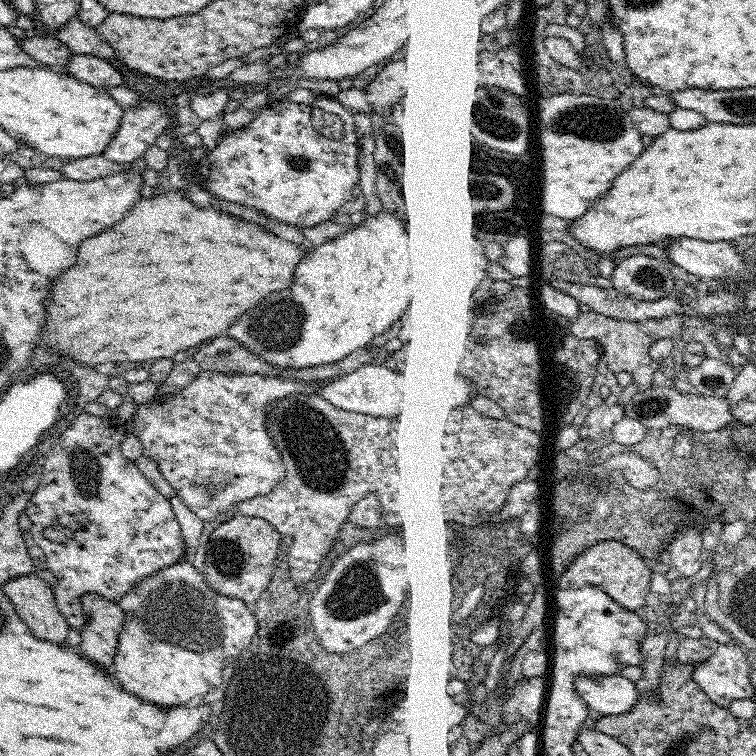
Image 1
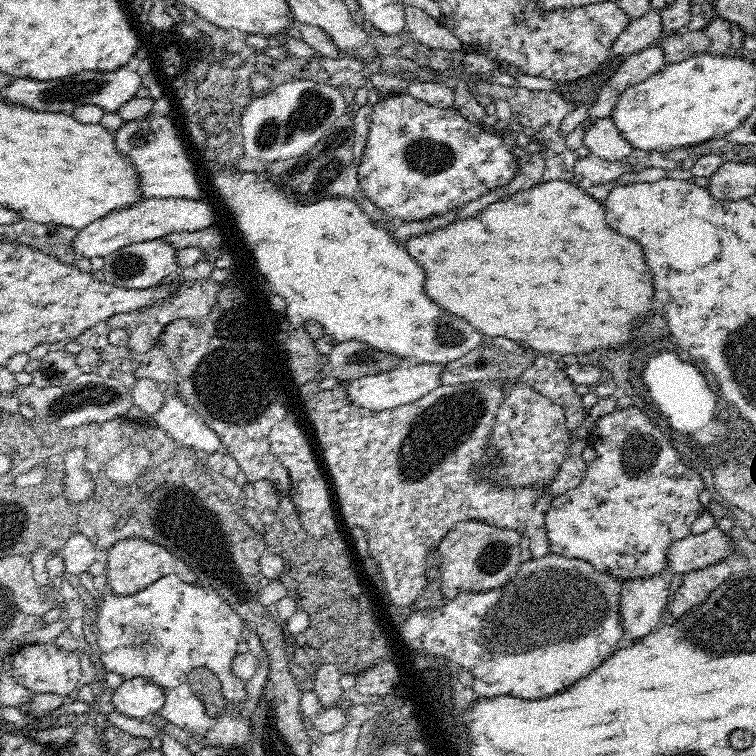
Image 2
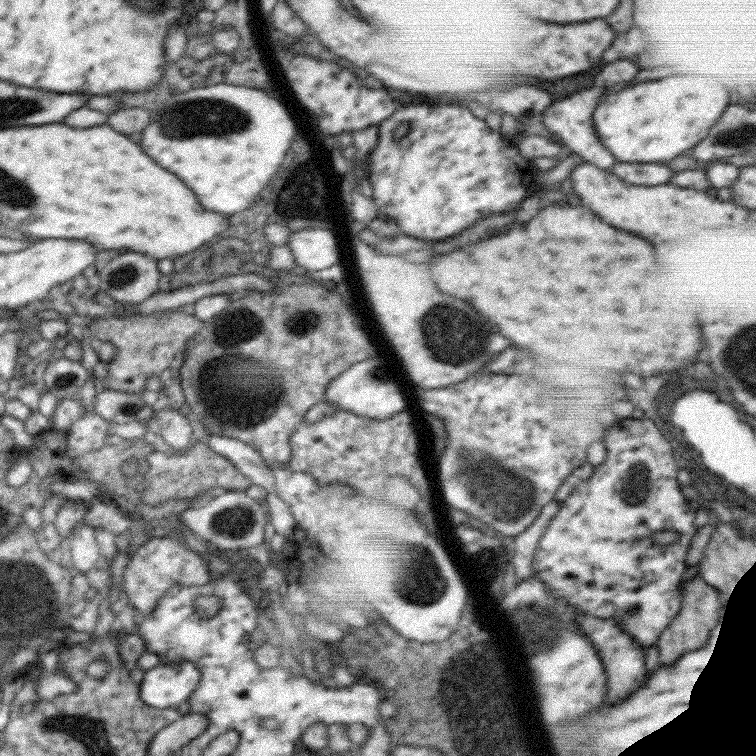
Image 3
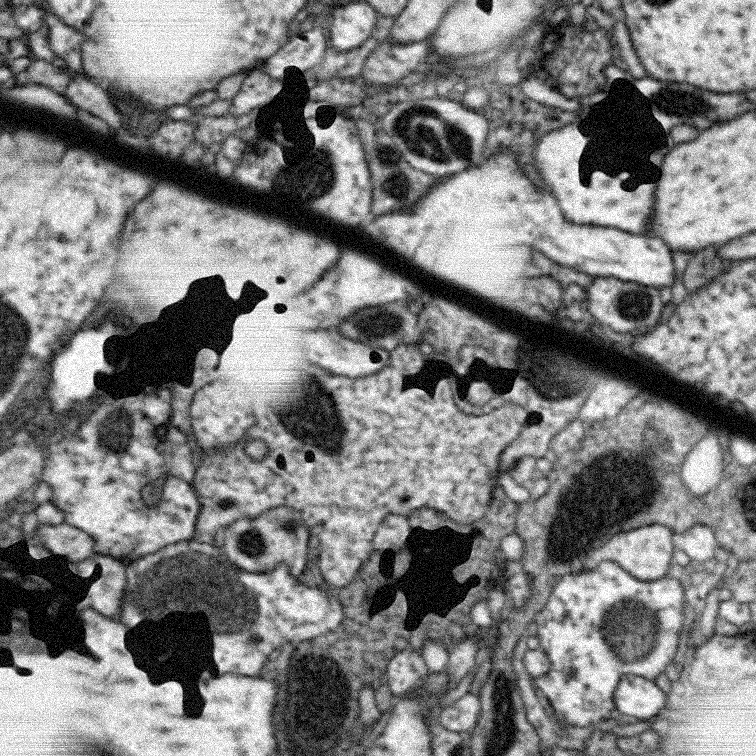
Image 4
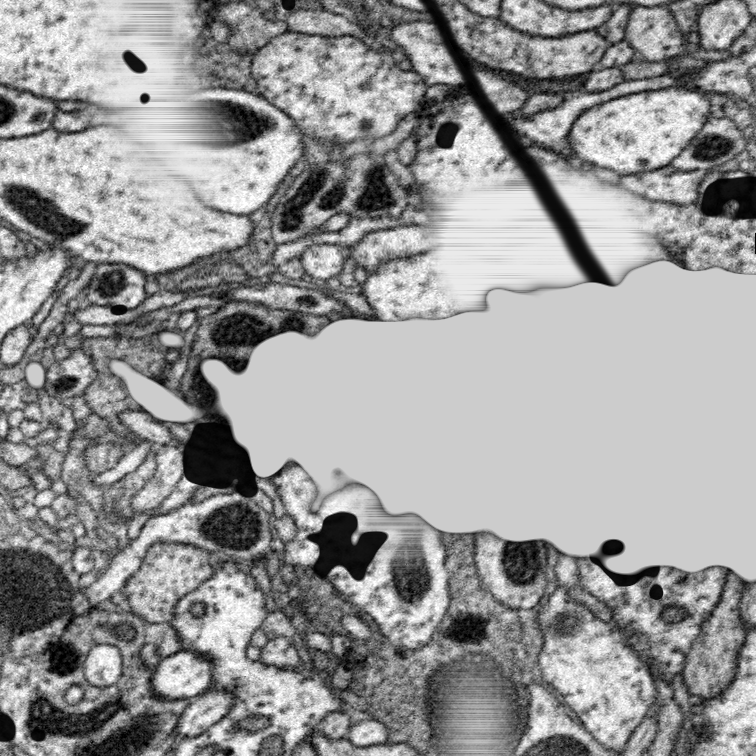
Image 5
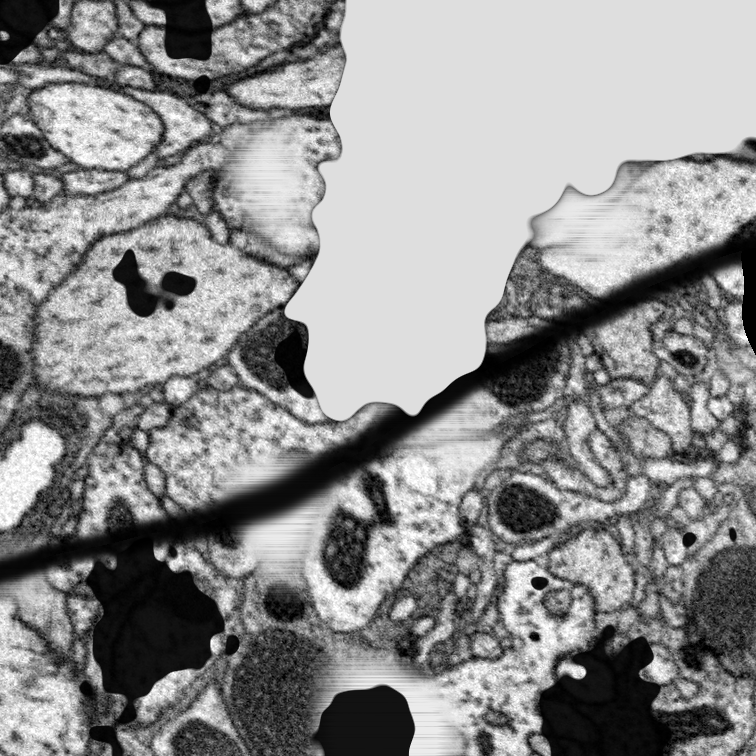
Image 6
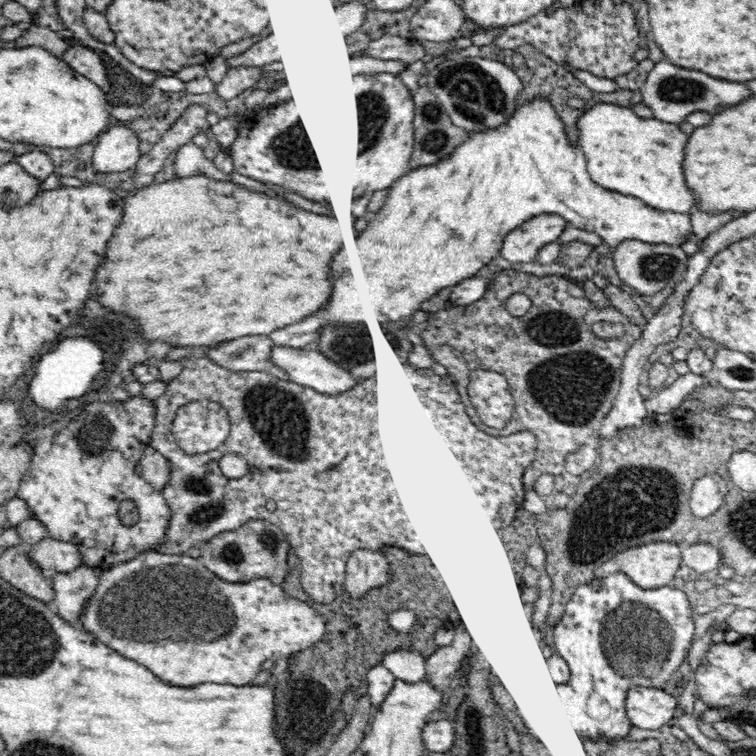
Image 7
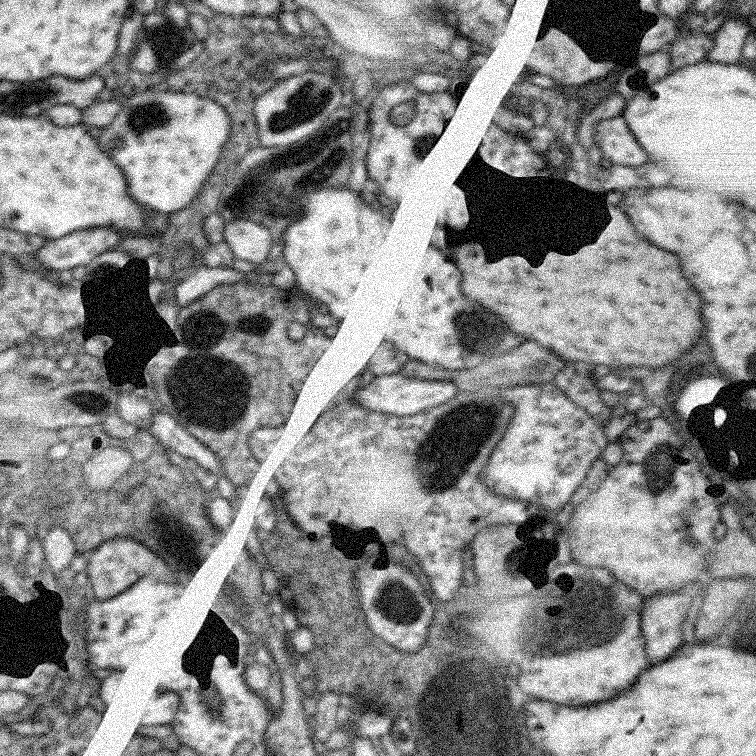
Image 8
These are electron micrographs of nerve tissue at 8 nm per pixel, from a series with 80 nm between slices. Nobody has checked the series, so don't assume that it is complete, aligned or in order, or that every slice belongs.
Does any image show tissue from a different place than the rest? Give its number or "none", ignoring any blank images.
none

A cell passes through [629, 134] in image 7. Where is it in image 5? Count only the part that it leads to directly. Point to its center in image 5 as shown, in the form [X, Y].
[236, 148]

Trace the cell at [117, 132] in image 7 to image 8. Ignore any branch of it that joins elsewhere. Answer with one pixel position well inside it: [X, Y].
[613, 139]

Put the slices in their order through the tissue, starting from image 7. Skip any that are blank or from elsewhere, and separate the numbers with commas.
7, 4, 2, 8, 1, 3, 6, 5

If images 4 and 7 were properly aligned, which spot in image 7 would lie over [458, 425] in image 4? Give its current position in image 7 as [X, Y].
[476, 442]

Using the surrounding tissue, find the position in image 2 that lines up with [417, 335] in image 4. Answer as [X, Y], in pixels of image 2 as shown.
[326, 370]

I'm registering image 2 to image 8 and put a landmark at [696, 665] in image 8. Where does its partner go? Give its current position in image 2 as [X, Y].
[670, 657]

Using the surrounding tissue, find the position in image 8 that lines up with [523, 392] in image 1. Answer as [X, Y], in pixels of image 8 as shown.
[270, 388]

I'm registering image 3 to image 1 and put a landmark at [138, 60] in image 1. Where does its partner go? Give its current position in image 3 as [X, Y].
[581, 62]

